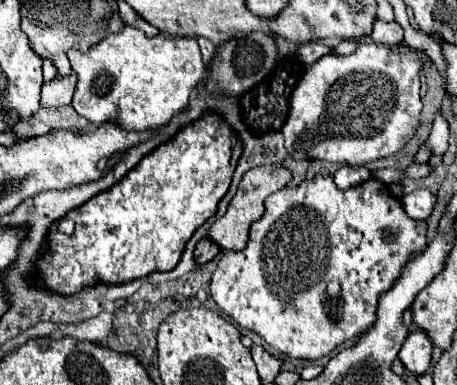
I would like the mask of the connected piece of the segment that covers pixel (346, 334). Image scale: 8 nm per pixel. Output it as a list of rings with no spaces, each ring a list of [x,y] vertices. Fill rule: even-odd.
[[[316,175],[312,181],[304,181],[300,183],[298,187],[290,189],[290,187],[284,187],[280,191],[276,191],[274,195],[270,195],[266,199],[266,213],[260,221],[254,221],[252,227],[250,227],[250,239],[246,243],[246,247],[242,251],[222,251],[222,257],[218,261],[218,267],[214,269],[212,273],[212,281],[210,281],[210,297],[216,301],[216,305],[226,313],[230,315],[240,327],[244,329],[250,329],[254,333],[258,333],[268,345],[272,345],[274,349],[278,349],[280,353],[286,353],[294,359],[310,359],[310,361],[316,361],[328,353],[332,353],[338,345],[342,345],[344,341],[350,341],[354,337],[358,337],[358,333],[362,333],[362,329],[366,329],[368,325],[374,323],[374,313],[376,313],[376,305],[378,305],[378,295],[382,291],[388,291],[394,281],[398,279],[400,275],[400,269],[402,265],[406,263],[406,259],[410,257],[410,253],[414,251],[422,251],[426,247],[426,223],[424,221],[416,221],[412,217],[408,217],[402,209],[402,203],[392,195],[392,191],[388,191],[388,185],[370,177],[368,181],[356,185],[356,187],[350,187],[346,191],[340,191],[336,185],[334,185],[334,179],[332,177],[324,177],[324,175]],[[274,273],[274,279],[276,279],[276,285],[270,283],[268,275]],[[332,279],[338,279],[340,283],[340,293],[336,297],[330,297],[326,293],[326,285],[332,281]]]

